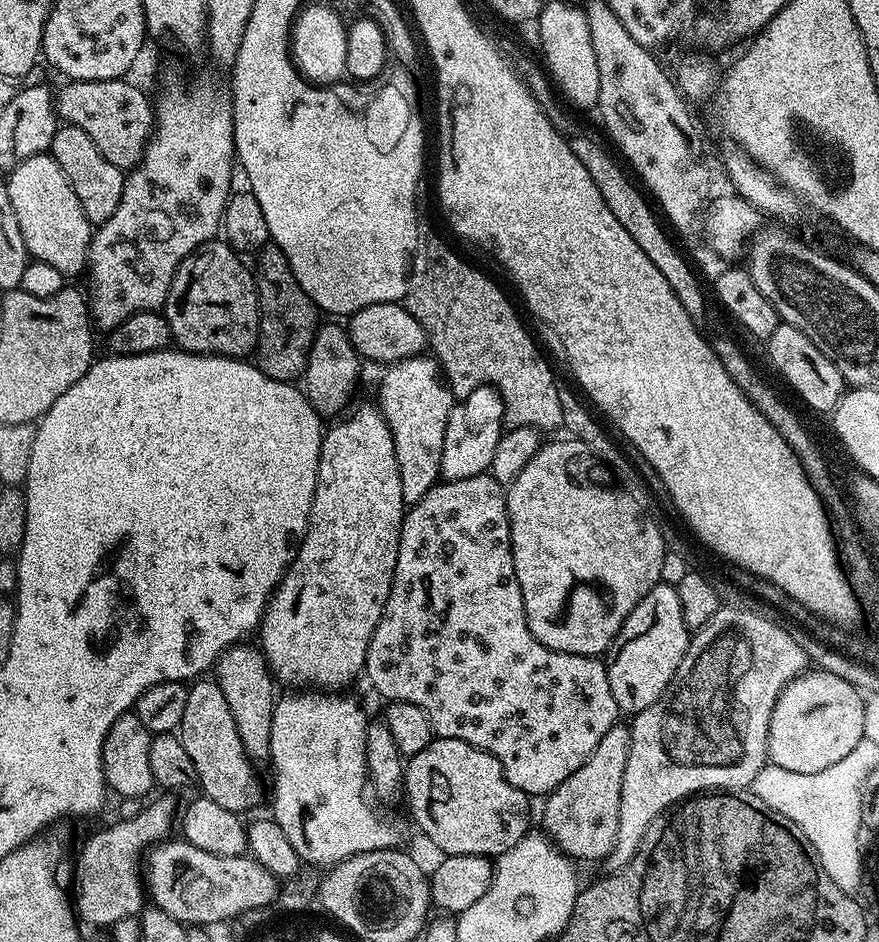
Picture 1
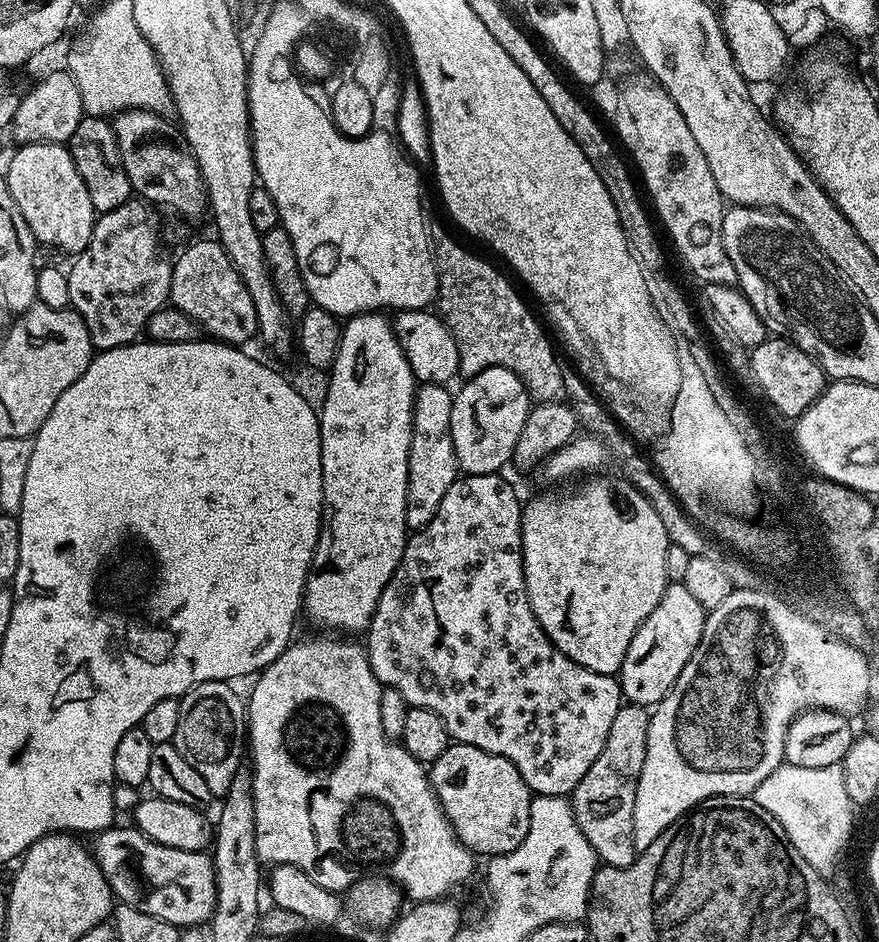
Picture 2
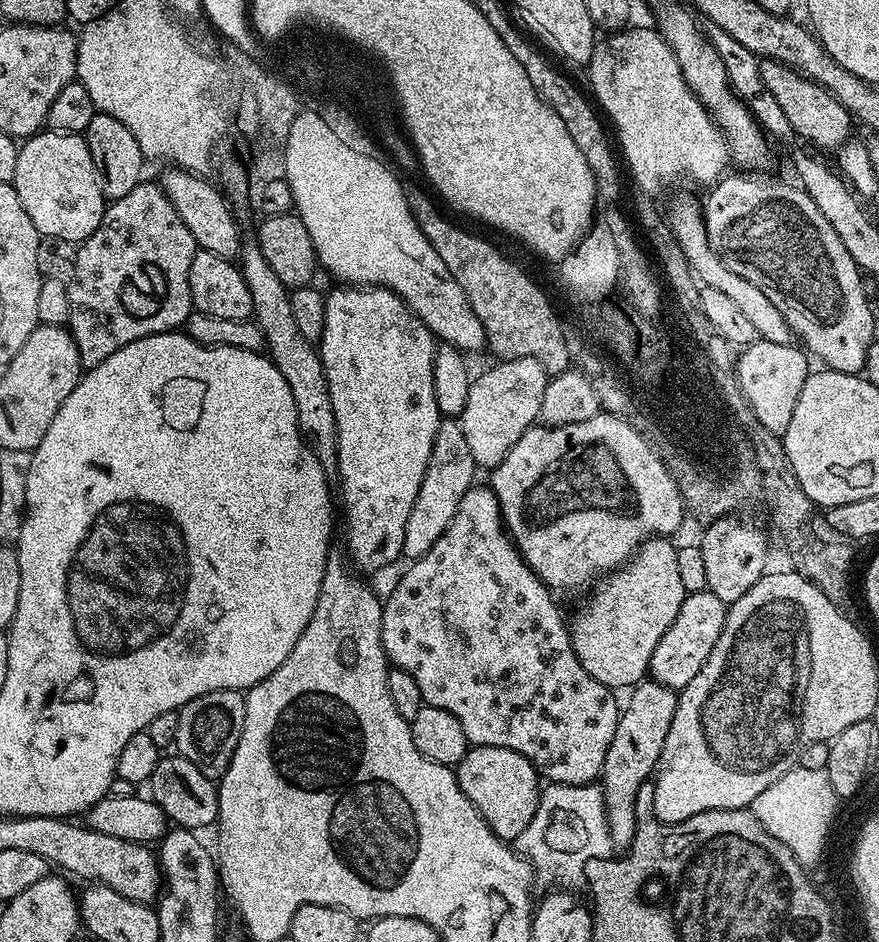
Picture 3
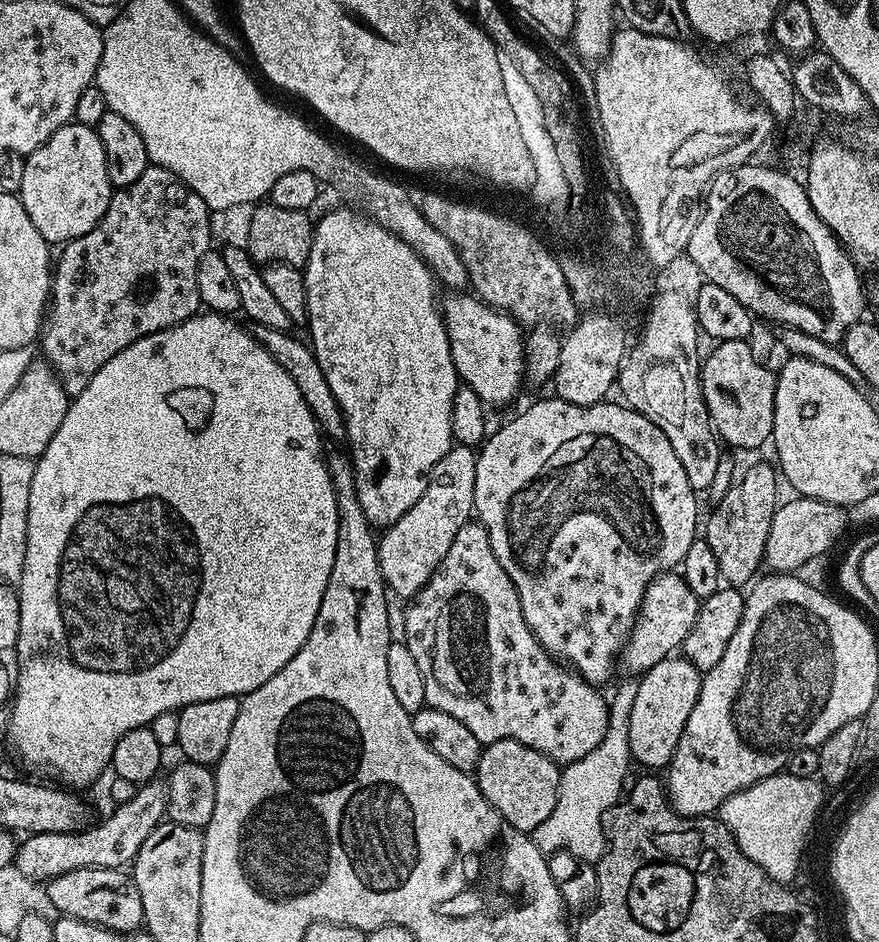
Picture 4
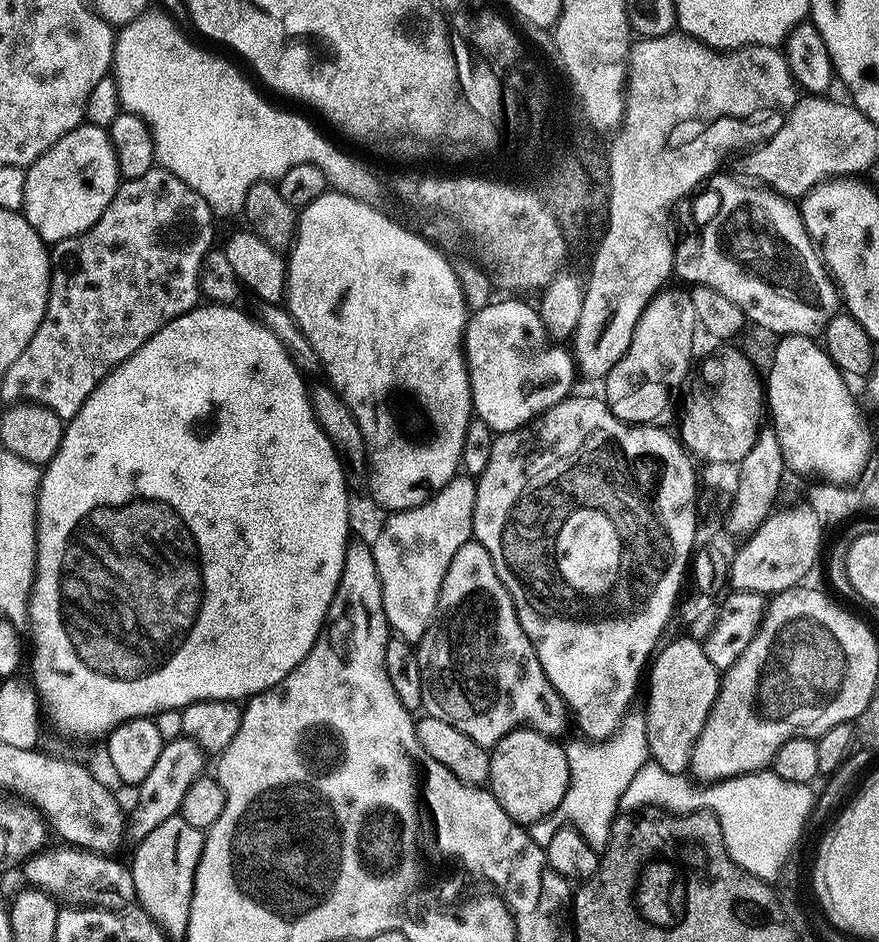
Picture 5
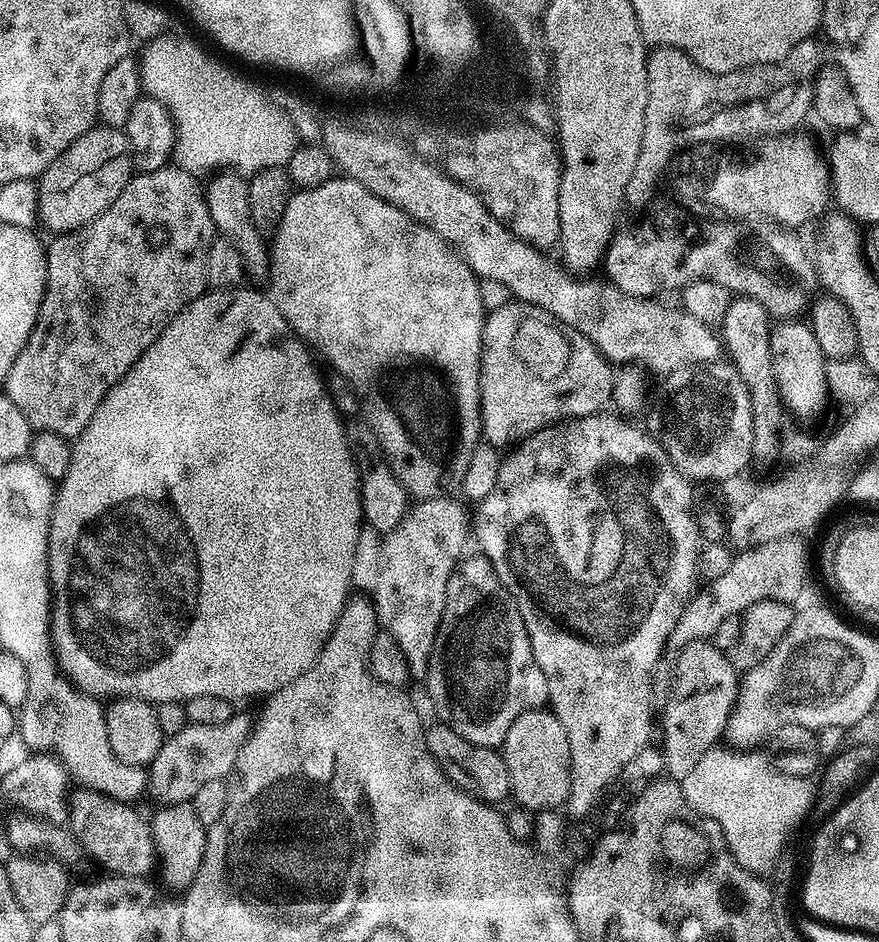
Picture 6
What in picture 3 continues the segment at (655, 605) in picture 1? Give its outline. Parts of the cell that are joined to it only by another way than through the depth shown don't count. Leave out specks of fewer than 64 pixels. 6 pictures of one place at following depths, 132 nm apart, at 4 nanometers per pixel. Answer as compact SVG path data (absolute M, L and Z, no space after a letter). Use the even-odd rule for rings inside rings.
M690 592L685 595L682 610L650 658L648 670L651 679L657 680L662 686L679 690L690 683L694 674L702 670L702 662L710 658L710 650L714 650L714 642L718 642L718 634L722 634L726 605L713 592Z

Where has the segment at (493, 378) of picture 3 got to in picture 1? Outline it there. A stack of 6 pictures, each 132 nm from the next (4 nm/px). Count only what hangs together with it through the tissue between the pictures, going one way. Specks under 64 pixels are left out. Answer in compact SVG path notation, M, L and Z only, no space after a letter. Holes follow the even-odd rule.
M479 388L453 403L446 422L446 438L442 438L441 477L444 480L461 480L485 475L492 467L494 450L498 450L498 442L505 431L504 403L495 388Z

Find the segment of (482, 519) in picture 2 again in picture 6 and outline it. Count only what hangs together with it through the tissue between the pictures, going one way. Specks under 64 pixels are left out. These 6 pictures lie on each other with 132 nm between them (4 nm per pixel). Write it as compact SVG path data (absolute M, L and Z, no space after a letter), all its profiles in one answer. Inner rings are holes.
M482 554L475 555L465 555L457 563L446 586L446 606L428 659L426 683L432 704L440 715L437 717L443 723L462 734L466 742L499 749L506 738L506 730L514 726L514 718L543 709L548 704L548 679L534 658L528 631L512 595L500 584L492 563Z

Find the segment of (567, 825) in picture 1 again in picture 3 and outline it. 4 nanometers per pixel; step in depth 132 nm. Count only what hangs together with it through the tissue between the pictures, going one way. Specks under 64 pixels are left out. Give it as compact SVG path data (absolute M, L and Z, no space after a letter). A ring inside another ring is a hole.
M645 678L627 696L628 705L623 705L620 721L614 730L614 742L610 742L610 750L606 750L598 777L598 787L604 793L608 833L616 850L627 850L632 845L636 833L636 795L656 771L666 734L670 734L670 722L674 720L677 693L657 680Z

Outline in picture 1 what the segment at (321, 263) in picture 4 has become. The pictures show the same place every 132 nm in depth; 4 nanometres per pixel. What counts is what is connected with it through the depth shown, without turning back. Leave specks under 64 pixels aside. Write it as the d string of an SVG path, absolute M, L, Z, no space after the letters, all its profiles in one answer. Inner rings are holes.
M364 404L361 408L353 407L343 418L337 419L332 429L323 433L320 441L320 461L318 462L318 478L314 490L314 502L310 506L310 518L308 529L304 531L298 547L292 557L292 563L288 571L280 579L280 585L272 593L268 609L264 612L264 618L260 621L258 637L260 636L259 647L264 653L267 665L274 673L277 681L285 680L292 686L303 686L308 690L344 690L347 684L356 680L356 675L364 672L366 654L370 646L370 638L374 638L374 630L382 618L382 610L386 606L386 598L390 594L390 586L394 578L394 566L398 558L398 542L406 505L402 494L402 482L398 478L398 458L394 450L394 438L390 434L390 426L384 421L379 407Z

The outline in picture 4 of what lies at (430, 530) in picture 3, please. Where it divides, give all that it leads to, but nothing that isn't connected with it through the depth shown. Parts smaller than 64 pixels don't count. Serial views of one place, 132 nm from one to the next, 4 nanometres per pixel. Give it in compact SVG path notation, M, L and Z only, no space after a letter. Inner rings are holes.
M461 444L452 447L428 476L422 498L418 498L398 522L383 529L376 549L382 578L393 597L401 596L408 602L419 594L434 570L438 570L442 558L446 558L446 550L450 550L454 538L458 538L458 530L473 519L476 457L477 453L471 448Z

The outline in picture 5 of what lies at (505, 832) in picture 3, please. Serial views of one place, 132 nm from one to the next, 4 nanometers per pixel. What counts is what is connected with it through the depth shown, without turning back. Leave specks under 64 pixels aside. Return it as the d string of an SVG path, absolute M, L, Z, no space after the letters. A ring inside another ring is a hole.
M521 726L503 736L490 752L490 790L496 800L521 826L531 826L545 820L562 802L568 789L570 766L564 744L536 728Z

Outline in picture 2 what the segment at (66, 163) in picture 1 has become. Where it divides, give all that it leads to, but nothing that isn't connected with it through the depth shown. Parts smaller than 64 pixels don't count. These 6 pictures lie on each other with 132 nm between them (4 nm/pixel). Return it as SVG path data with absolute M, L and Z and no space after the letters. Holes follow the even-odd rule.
M84 115L66 147L74 158L74 166L78 166L78 174L82 174L82 182L86 182L86 194L90 194L97 213L109 212L133 199L132 183L124 169L118 138L105 117Z

